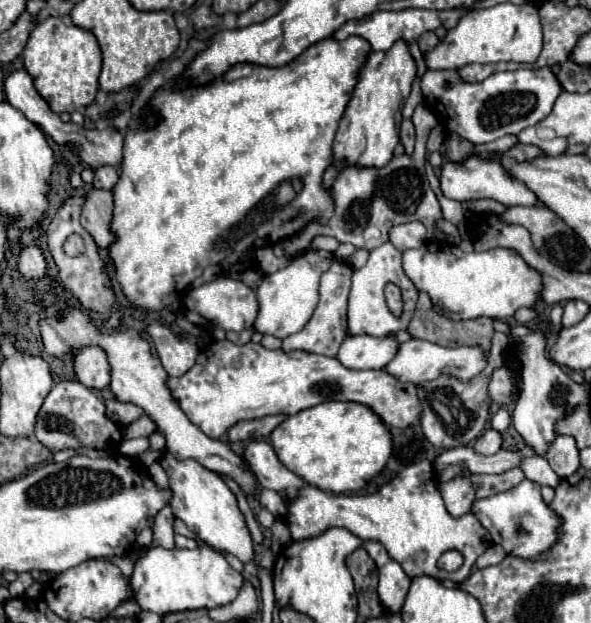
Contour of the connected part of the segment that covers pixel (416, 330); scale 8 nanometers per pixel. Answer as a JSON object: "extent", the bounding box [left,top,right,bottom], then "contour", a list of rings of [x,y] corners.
{"extent":[407,293,495,353],"contour":[[[419,293],[415,315],[407,327],[409,335],[415,339],[425,339],[443,347],[481,347],[485,353],[491,349],[491,337],[495,333],[493,319],[481,317],[475,321],[453,323],[443,315],[437,315],[431,307],[429,295]]]}

